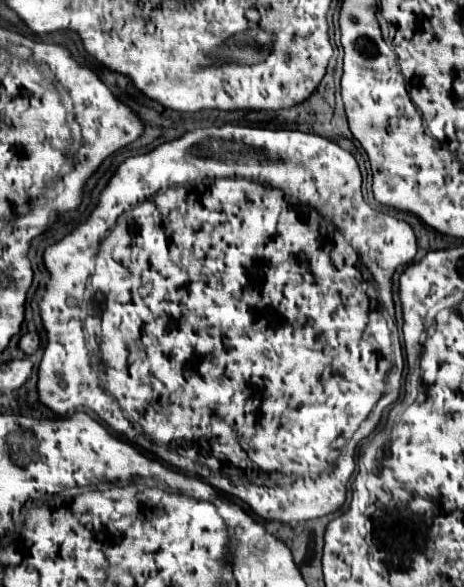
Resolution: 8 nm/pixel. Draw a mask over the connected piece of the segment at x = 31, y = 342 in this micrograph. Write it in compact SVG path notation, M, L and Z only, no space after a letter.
M29 330L29 332L19 340L19 348L21 348L25 354L37 352L39 346L41 346L41 338L39 338L39 332L37 332L37 330Z

